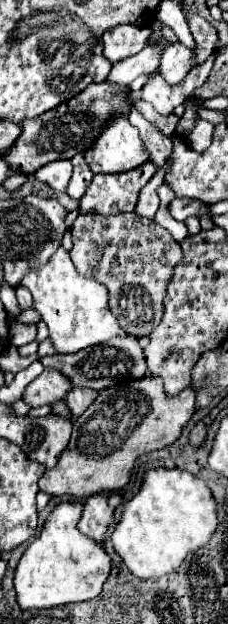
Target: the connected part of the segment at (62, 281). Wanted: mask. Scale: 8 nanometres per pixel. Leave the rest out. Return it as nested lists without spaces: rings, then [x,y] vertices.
[[[61,247],[41,269],[33,269],[23,277],[23,287],[33,295],[33,307],[41,313],[49,327],[49,339],[57,353],[75,353],[85,347],[93,347],[119,335],[119,321],[109,309],[109,291],[93,279],[81,277],[71,263],[69,253]]]

